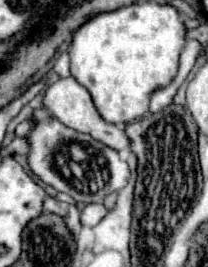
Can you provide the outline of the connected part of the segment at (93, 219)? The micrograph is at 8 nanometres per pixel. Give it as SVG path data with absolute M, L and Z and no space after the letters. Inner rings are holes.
M88 204L84 210L82 210L82 224L84 226L96 226L104 216L106 216L106 206L104 204Z

